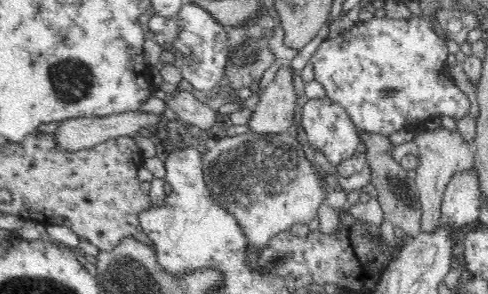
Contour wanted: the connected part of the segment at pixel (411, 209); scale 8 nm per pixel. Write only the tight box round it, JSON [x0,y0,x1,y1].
[358,129,422,238]

